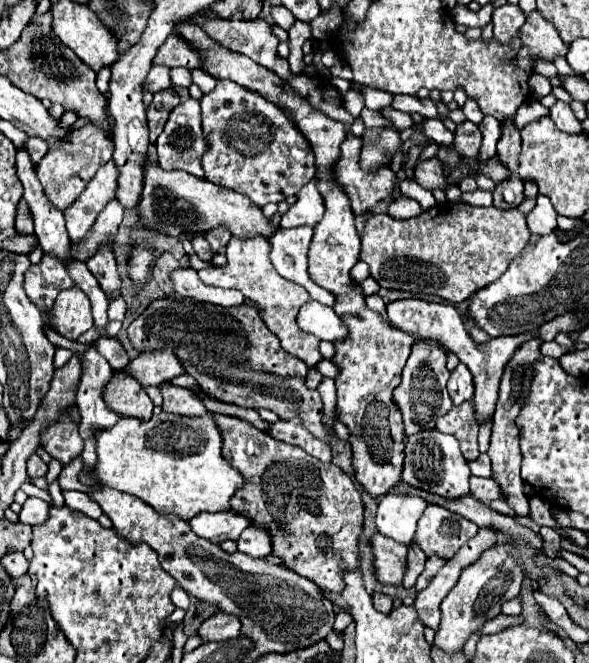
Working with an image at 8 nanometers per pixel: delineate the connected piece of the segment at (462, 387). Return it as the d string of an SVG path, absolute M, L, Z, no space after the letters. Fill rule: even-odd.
M459 363L459 365L451 371L451 379L449 379L447 387L449 387L449 395L451 395L454 405L460 405L473 398L473 377L469 369L463 367L463 363Z

